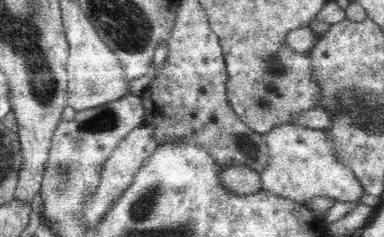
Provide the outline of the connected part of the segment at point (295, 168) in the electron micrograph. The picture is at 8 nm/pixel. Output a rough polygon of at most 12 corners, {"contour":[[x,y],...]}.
{"contour":[[291,123],[264,136],[263,188],[305,204],[365,195],[325,130]]}

